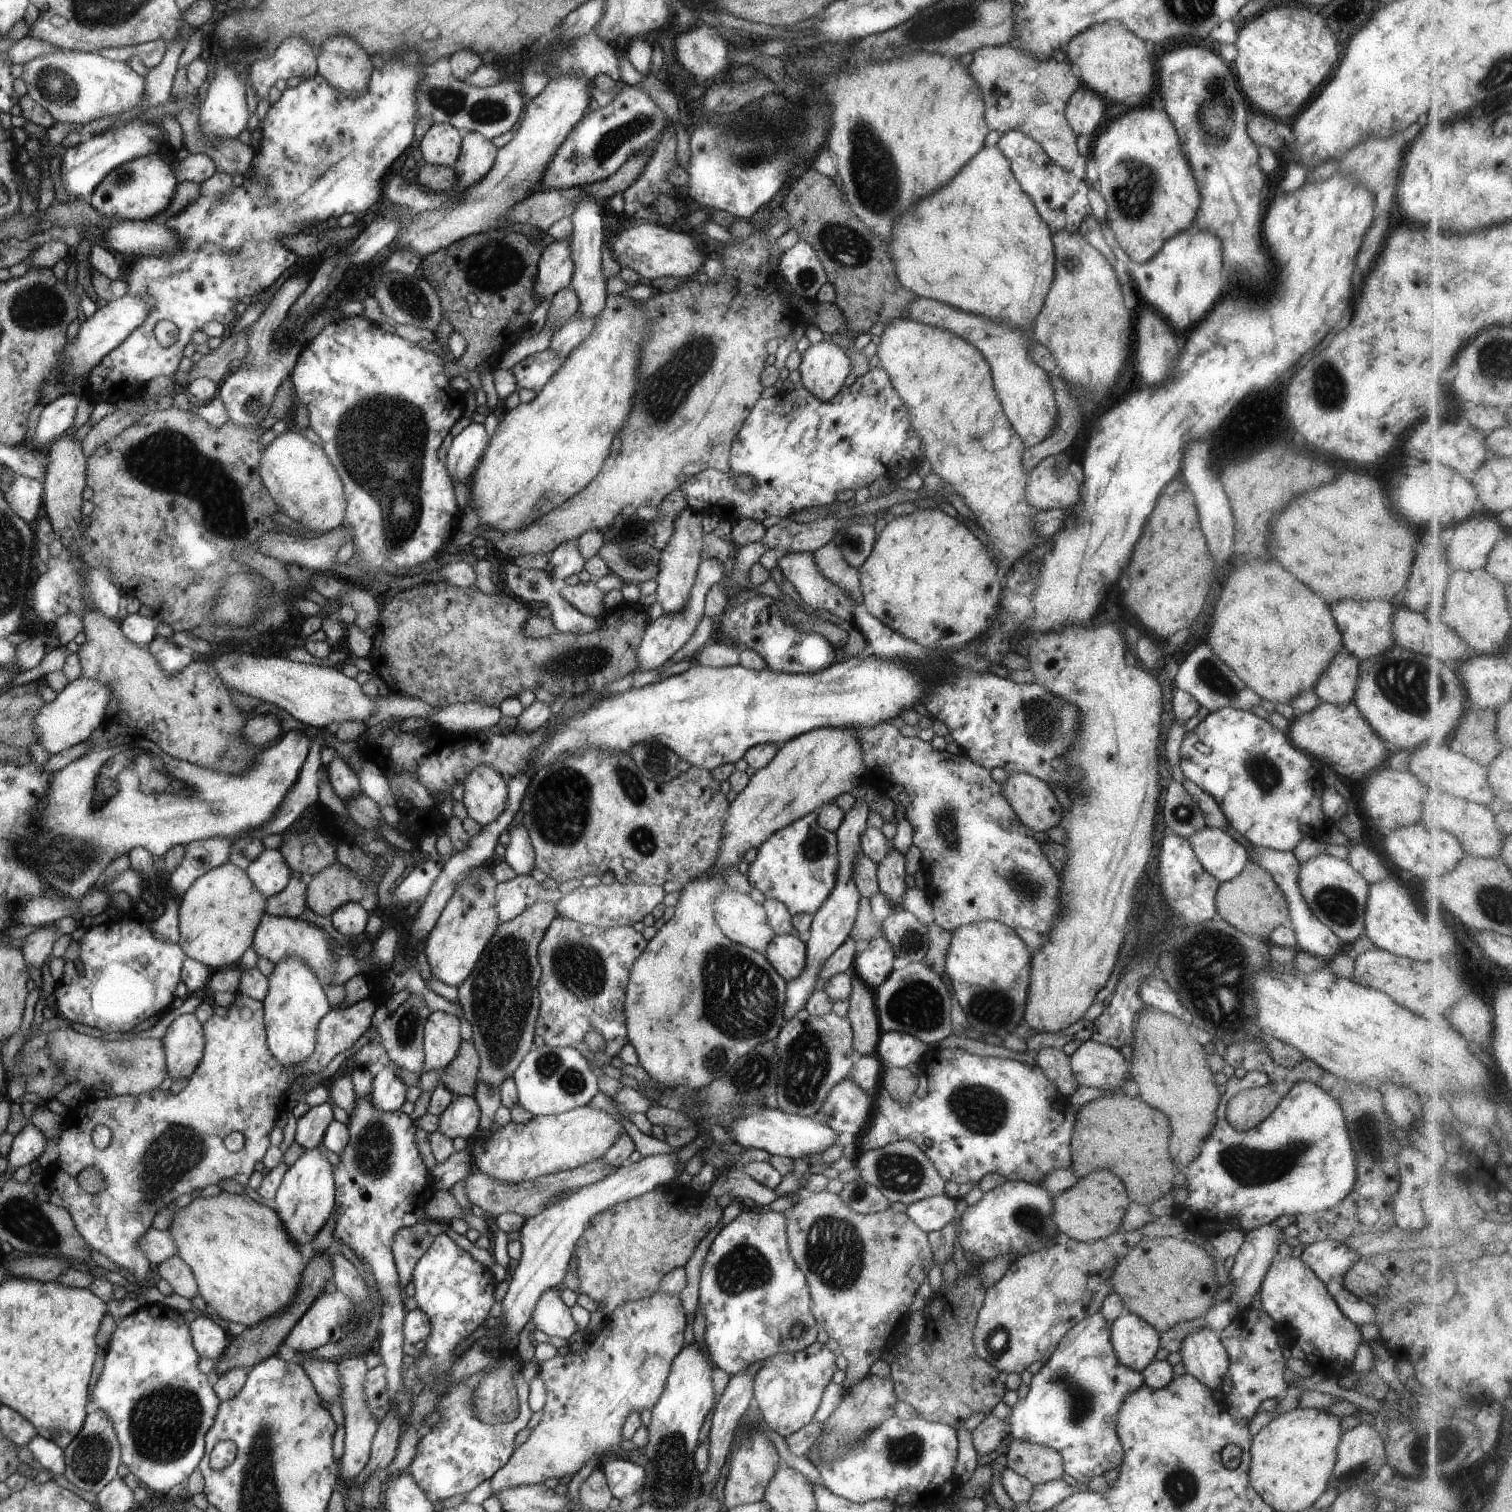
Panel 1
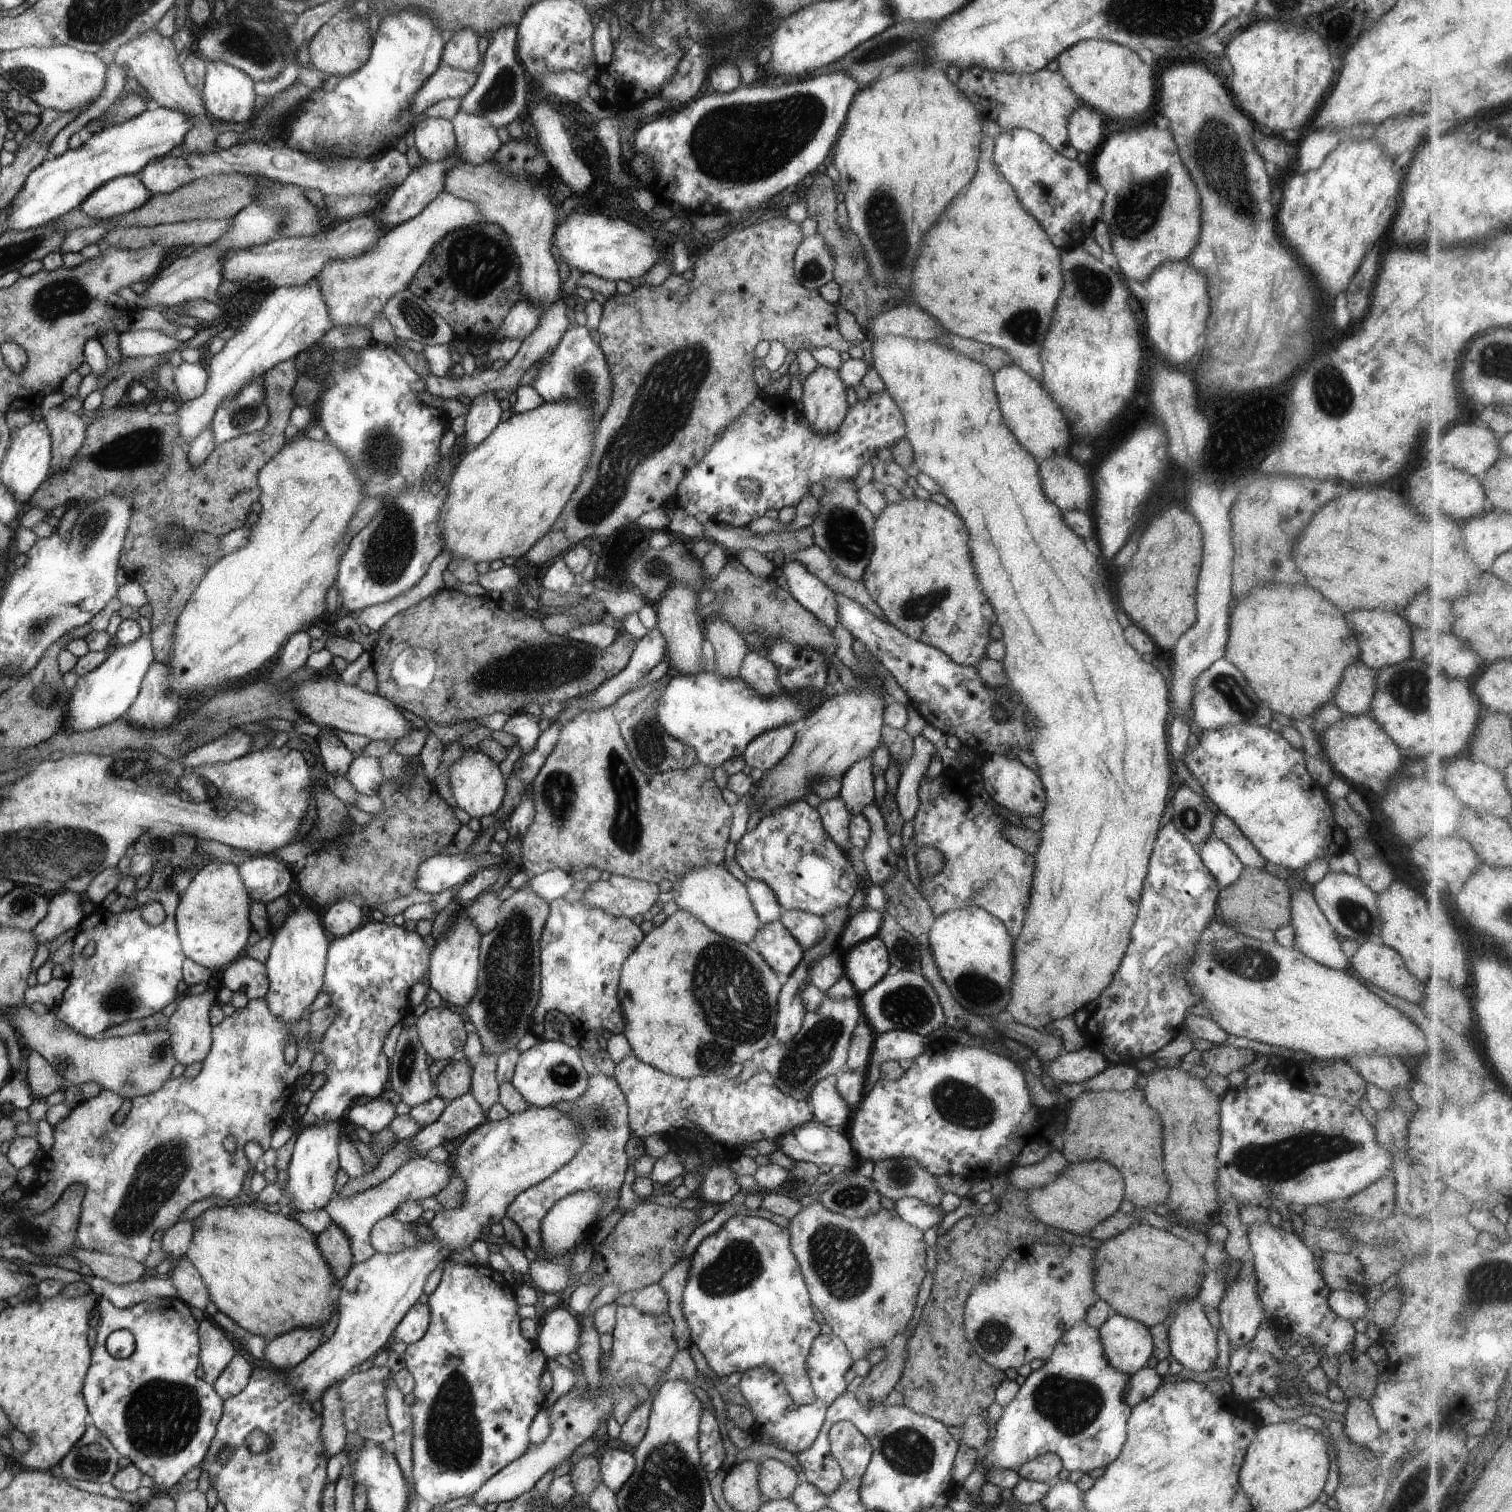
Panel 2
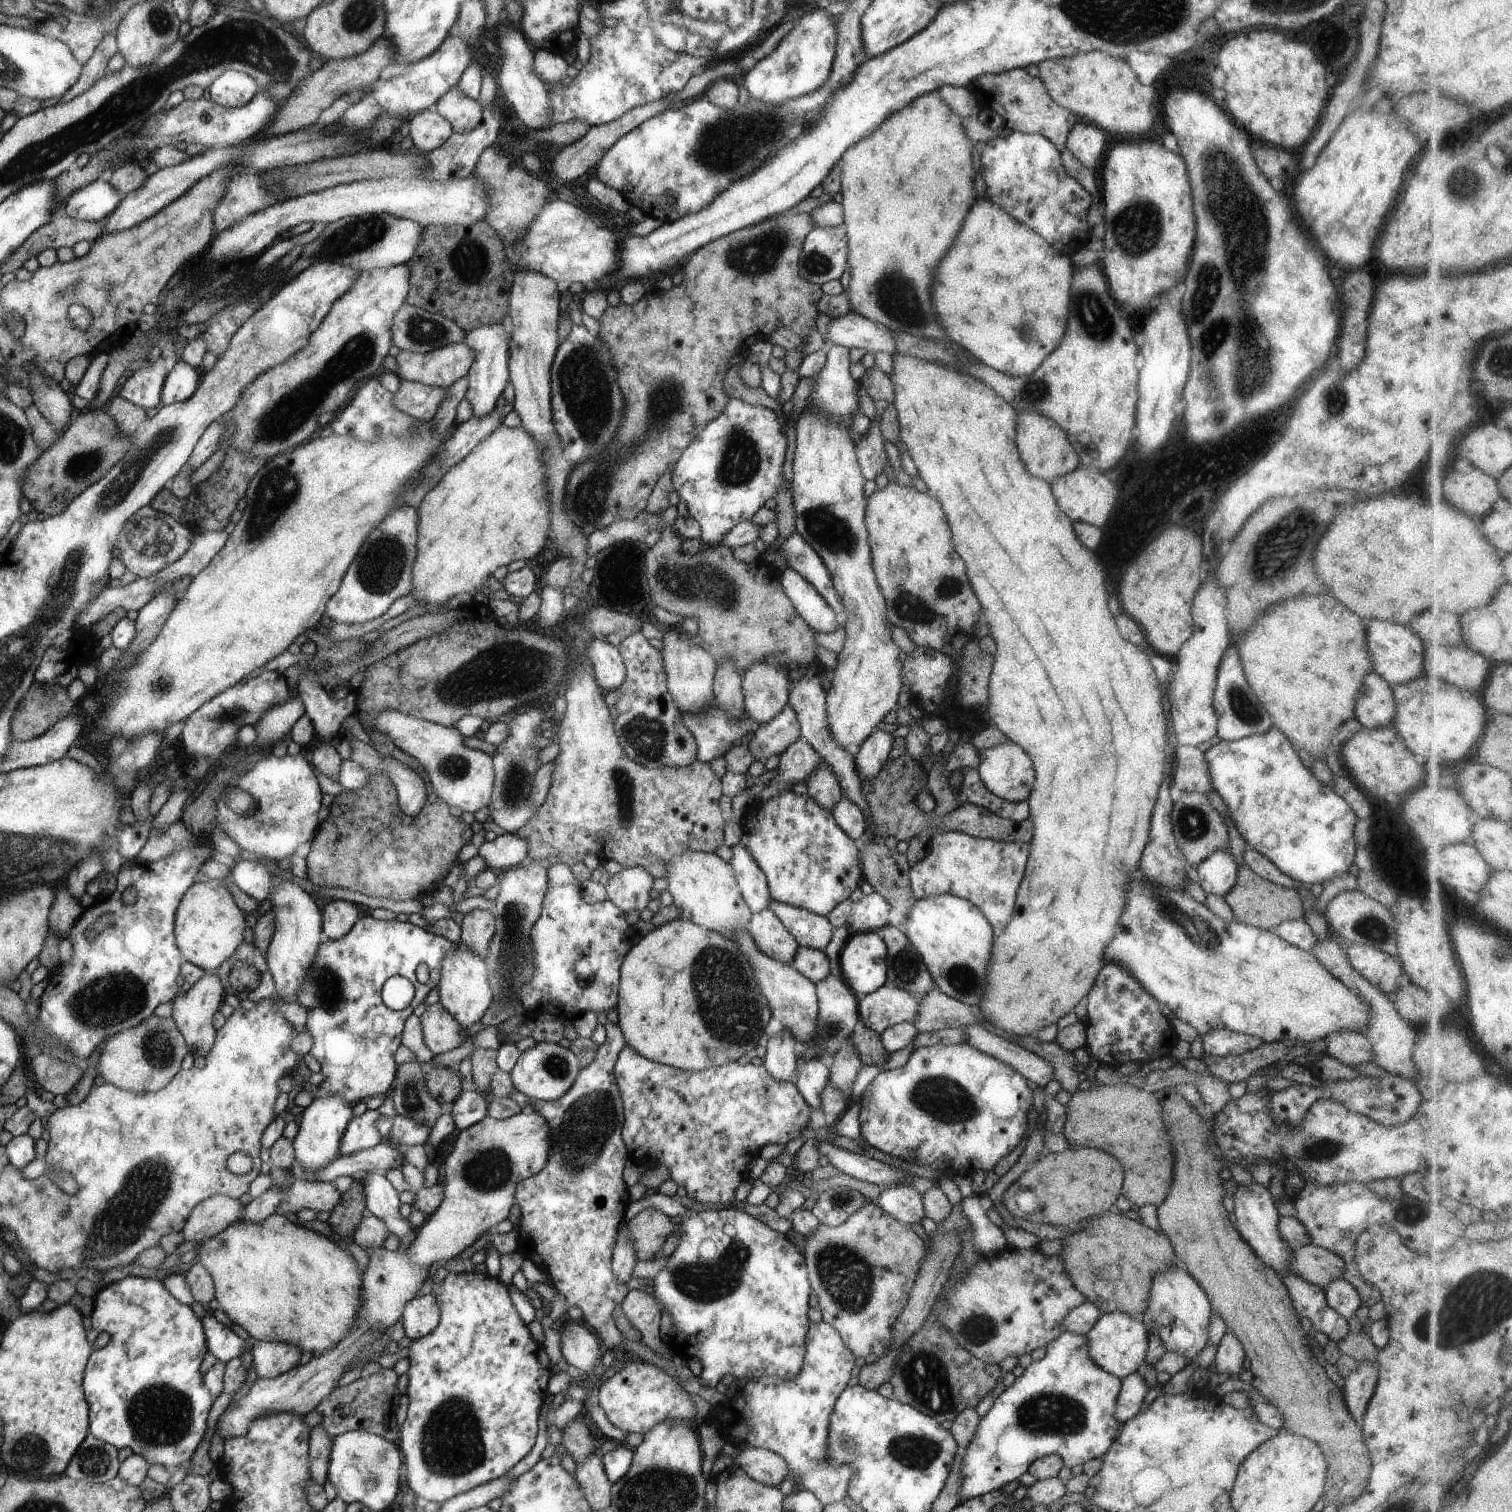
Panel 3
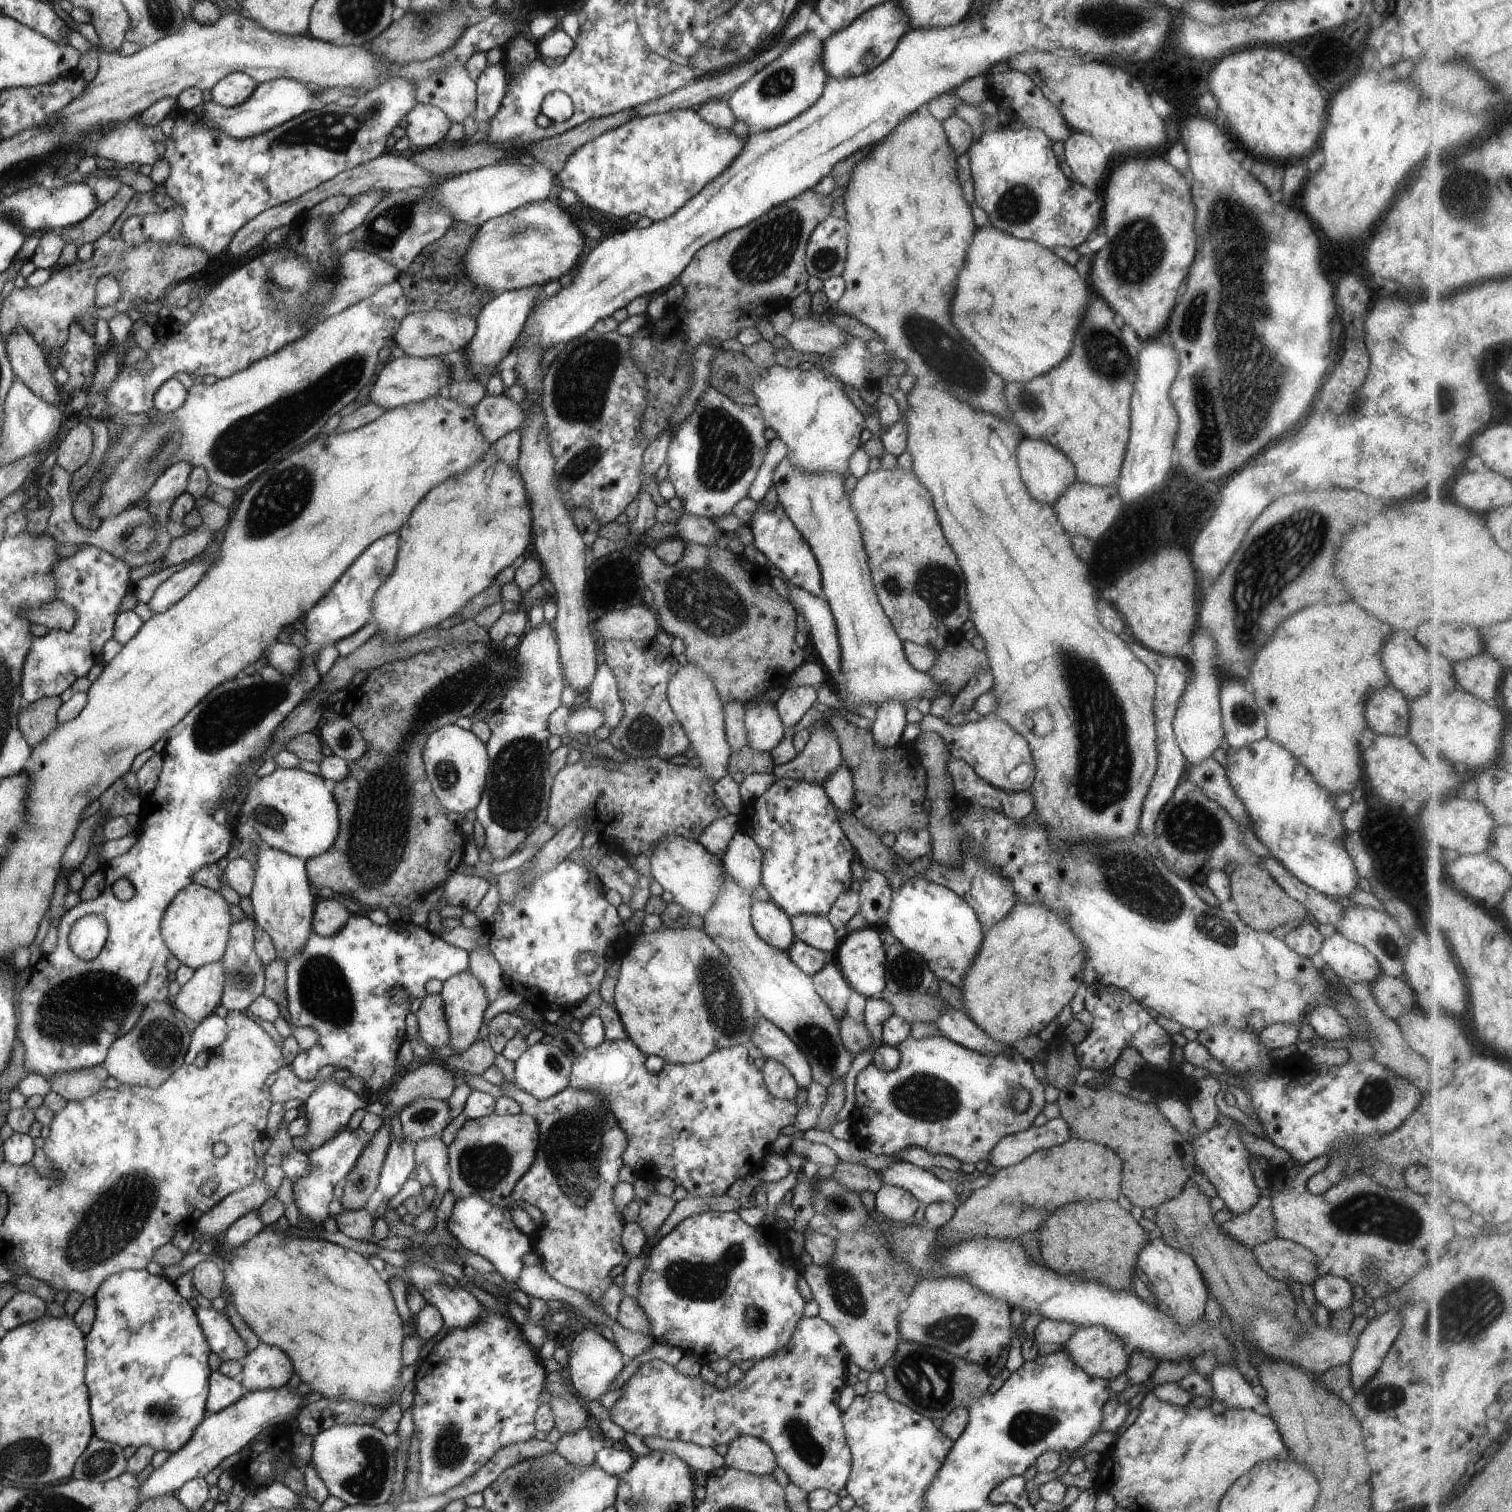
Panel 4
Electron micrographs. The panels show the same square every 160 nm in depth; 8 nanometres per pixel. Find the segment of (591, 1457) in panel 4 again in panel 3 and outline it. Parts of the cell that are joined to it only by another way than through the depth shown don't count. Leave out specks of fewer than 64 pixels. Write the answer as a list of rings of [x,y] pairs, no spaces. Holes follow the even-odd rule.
[[[592,1452],[584,1462],[576,1464],[577,1482],[585,1490],[593,1511],[607,1510],[611,1505],[611,1486],[602,1464],[602,1455]]]

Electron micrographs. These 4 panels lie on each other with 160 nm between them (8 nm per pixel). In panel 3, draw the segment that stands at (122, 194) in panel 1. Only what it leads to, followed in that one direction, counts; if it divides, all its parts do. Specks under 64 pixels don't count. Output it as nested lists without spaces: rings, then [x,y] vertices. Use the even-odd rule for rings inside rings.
[[[98,178],[73,192],[62,212],[79,221],[98,223],[113,213],[122,199],[121,192],[108,179]]]

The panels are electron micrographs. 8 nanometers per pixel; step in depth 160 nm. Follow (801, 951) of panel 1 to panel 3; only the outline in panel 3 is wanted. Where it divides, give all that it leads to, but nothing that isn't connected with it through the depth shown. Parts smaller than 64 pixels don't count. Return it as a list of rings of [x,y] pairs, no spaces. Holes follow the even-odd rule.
[[[771,909],[754,912],[747,925],[756,946],[770,958],[792,964],[799,945]]]

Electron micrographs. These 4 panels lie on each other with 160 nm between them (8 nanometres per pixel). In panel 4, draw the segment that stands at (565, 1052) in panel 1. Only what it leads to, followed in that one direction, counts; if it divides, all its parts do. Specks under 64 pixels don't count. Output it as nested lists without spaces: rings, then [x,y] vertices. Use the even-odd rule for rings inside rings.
[[[530,1044],[515,1062],[514,1084],[538,1099],[553,1097],[570,1085],[572,1060],[553,1044]]]

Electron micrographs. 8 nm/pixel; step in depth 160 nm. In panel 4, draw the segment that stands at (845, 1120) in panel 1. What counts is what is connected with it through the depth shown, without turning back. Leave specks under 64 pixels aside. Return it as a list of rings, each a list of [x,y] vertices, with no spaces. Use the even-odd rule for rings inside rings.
[[[759,1016],[750,1045],[756,1046],[764,1058],[786,1065],[799,1089],[808,1088],[814,1081],[810,1063],[803,1050],[783,1030],[772,1024],[772,1021]]]

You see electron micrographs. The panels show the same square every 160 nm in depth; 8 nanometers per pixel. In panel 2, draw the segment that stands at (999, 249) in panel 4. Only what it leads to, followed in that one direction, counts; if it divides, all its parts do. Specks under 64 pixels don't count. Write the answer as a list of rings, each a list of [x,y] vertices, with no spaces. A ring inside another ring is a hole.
[[[983,134],[979,163],[970,186],[954,198],[938,224],[926,232],[926,238],[922,238],[910,292],[948,332],[1004,348],[1010,352],[1008,357],[1015,365],[1040,381],[1043,376],[1040,360],[1043,340],[1053,323],[1056,300],[1062,292],[1061,249],[1054,246],[1038,220],[1021,205],[1012,185],[999,173],[993,154],[994,139]]]

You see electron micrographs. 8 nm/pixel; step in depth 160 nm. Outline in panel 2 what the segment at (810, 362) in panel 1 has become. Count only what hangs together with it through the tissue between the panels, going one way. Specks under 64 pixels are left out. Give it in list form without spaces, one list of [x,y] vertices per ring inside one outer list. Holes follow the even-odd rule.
[[[824,365],[803,380],[802,413],[817,433],[835,433],[842,424],[849,407],[847,389],[838,371]]]

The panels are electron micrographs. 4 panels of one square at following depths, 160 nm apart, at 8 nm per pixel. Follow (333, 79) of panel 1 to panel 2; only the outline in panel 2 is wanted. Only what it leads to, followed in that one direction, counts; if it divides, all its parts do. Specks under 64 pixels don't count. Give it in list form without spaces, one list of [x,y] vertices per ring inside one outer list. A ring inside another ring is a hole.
[[[340,14],[326,21],[326,24],[323,24],[312,37],[309,42],[309,55],[311,65],[318,68],[324,75],[347,77],[366,64],[372,48],[366,22],[362,22],[360,18],[348,18],[348,14]]]

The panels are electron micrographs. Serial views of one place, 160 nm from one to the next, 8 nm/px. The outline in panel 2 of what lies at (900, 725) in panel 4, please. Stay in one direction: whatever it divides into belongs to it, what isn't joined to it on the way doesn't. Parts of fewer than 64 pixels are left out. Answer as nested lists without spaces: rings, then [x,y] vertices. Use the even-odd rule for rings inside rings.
[[[872,755],[855,762],[841,779],[839,796],[851,816],[862,815],[866,805],[874,804],[874,776]]]

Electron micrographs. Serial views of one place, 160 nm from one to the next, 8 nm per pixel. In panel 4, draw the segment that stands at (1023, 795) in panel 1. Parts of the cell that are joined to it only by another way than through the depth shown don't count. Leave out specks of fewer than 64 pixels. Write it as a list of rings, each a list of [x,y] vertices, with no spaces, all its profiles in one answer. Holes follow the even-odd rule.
[[[990,714],[978,722],[964,723],[964,728],[960,728],[960,736],[962,750],[950,752],[954,759],[967,762],[980,778],[999,789],[1013,793],[1029,790],[1036,765],[1026,739],[1007,722]]]

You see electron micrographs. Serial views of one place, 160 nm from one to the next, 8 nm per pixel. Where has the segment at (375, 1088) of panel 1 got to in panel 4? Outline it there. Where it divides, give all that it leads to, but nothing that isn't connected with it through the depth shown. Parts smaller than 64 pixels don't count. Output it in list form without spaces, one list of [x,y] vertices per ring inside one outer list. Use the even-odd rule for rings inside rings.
[[[346,1128],[333,1136],[325,1145],[307,1154],[311,1162],[311,1173],[292,1184],[294,1202],[299,1214],[316,1226],[322,1225],[324,1220],[330,1216],[328,1204],[335,1197],[334,1186],[354,1168],[370,1139],[371,1135],[367,1135],[360,1129],[352,1131],[352,1129]]]

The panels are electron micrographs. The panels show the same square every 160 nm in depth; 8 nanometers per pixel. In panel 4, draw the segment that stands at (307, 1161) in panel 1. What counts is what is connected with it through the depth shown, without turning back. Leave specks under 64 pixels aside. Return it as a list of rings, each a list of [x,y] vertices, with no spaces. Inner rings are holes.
[[[330,1077],[326,1078],[319,1088],[316,1088],[310,1095],[310,1098],[303,1102],[301,1115],[307,1119],[307,1129],[302,1136],[293,1138],[293,1148],[301,1153],[308,1154],[325,1145],[333,1136],[336,1136],[342,1130],[348,1128],[348,1120],[352,1118],[352,1114],[354,1114],[358,1108],[365,1109],[369,1104],[368,1100],[362,1102],[358,1094],[354,1094],[352,1090],[330,1079]]]

